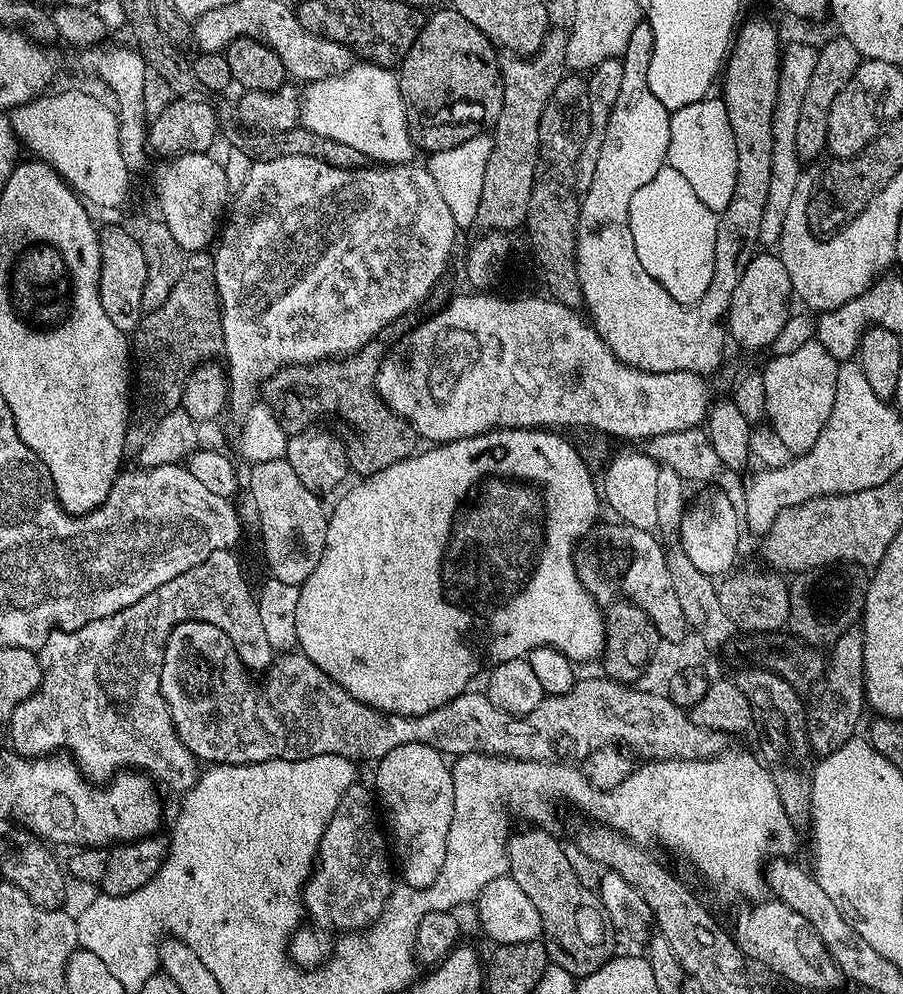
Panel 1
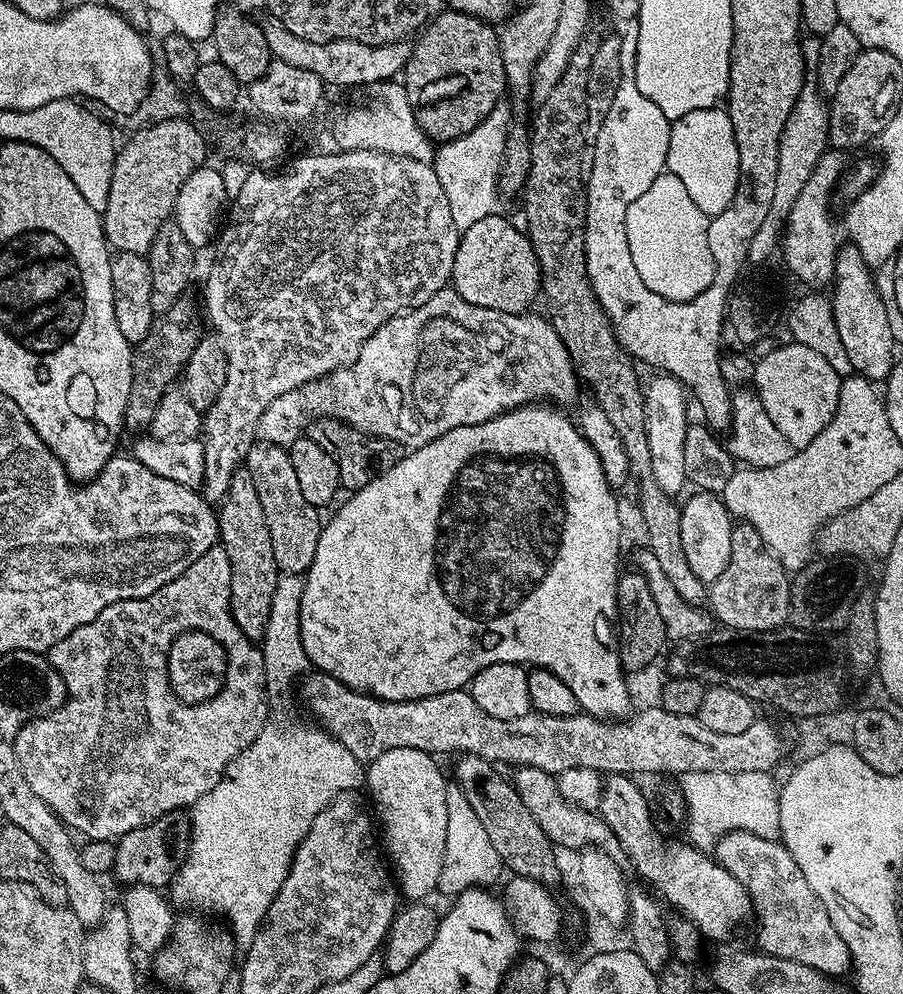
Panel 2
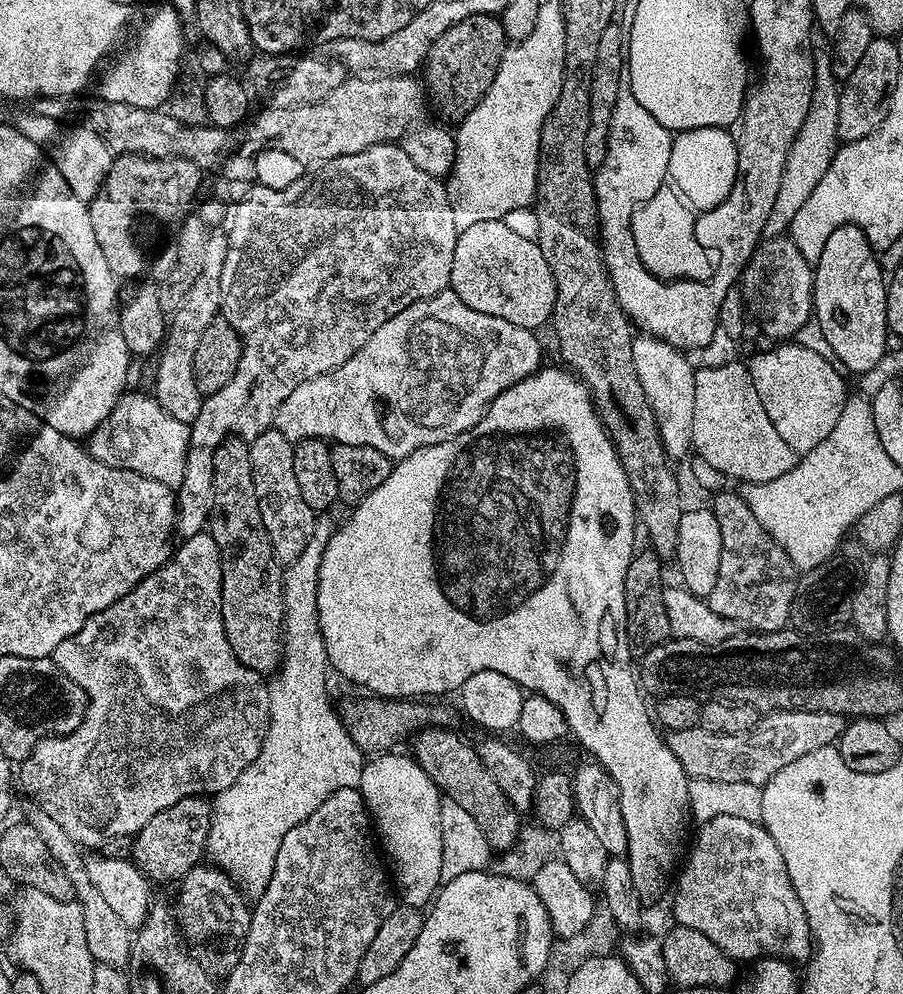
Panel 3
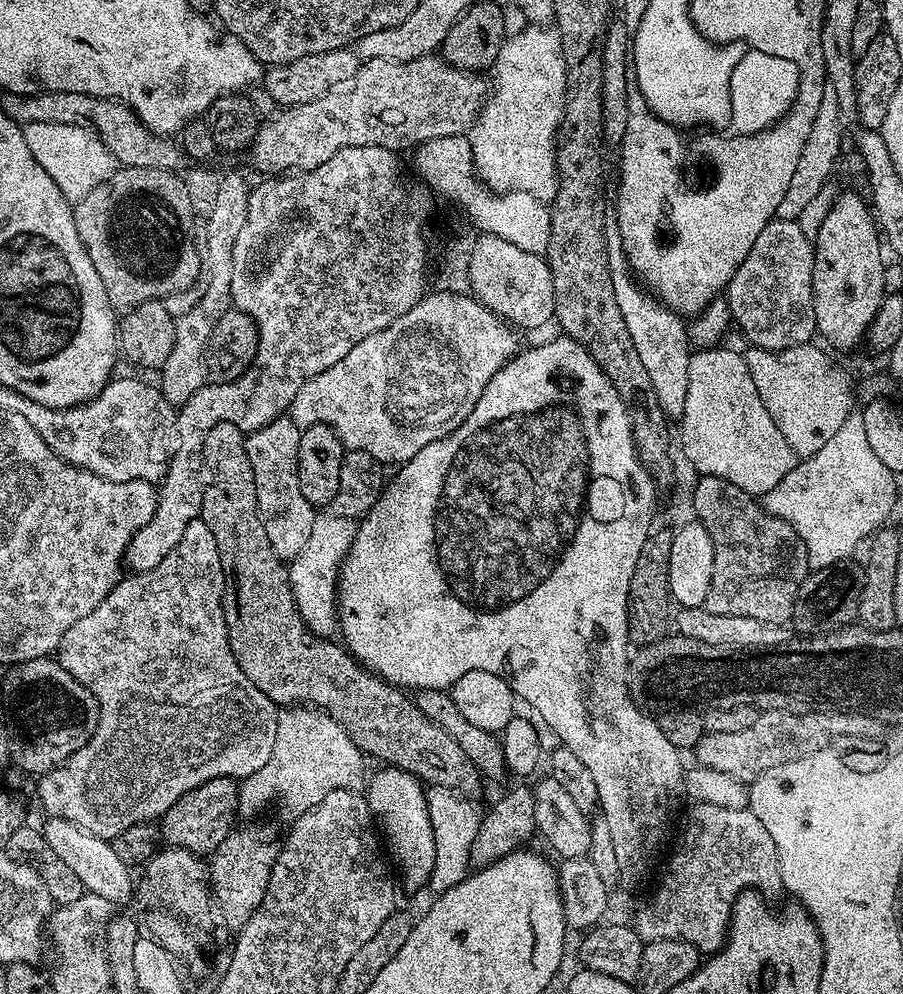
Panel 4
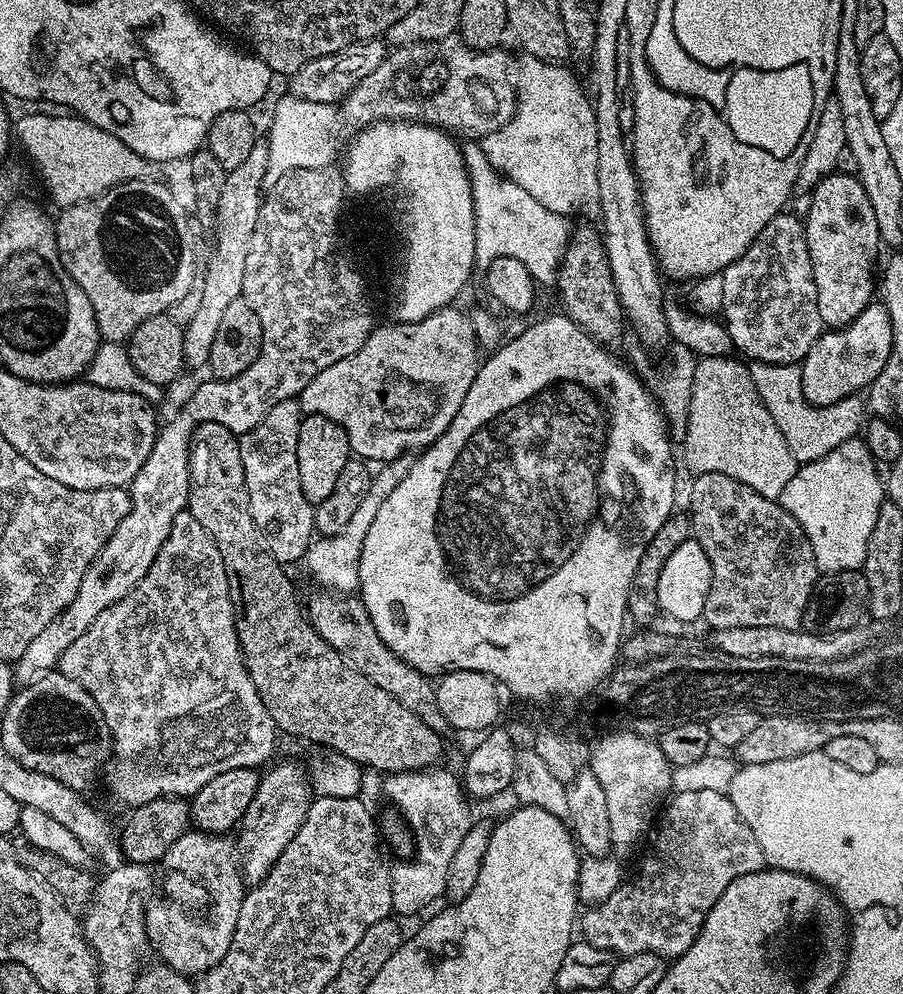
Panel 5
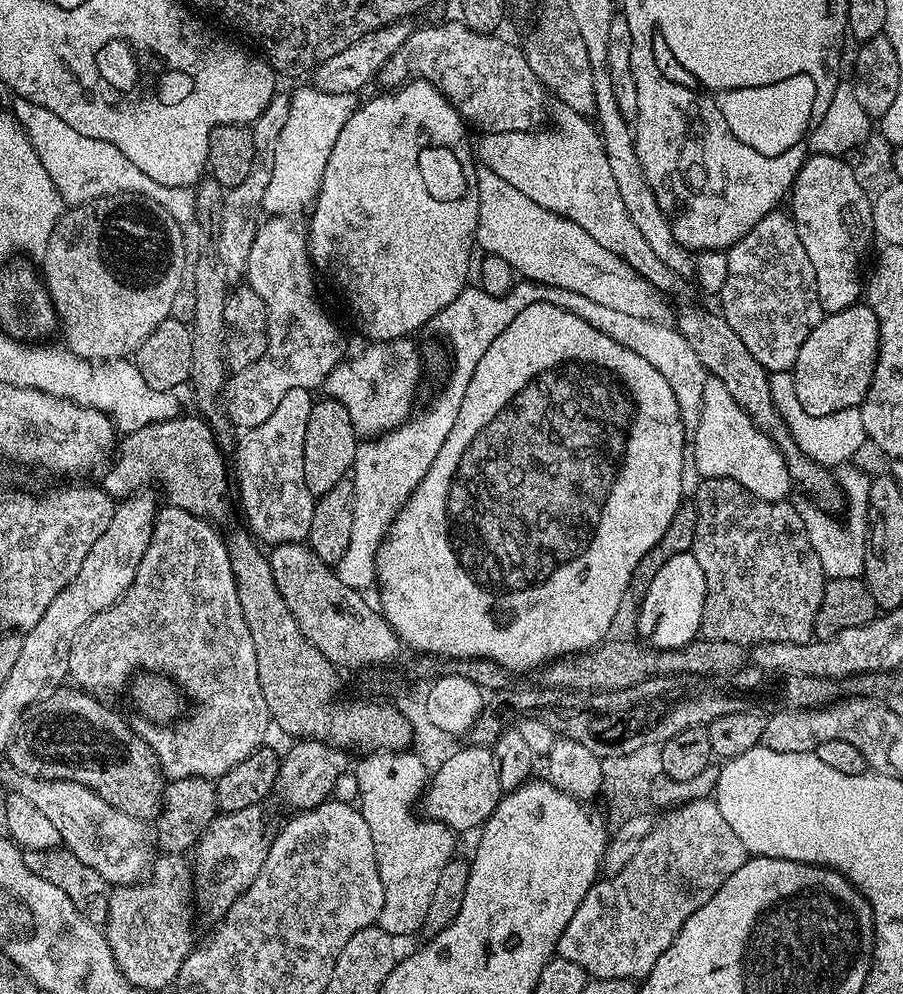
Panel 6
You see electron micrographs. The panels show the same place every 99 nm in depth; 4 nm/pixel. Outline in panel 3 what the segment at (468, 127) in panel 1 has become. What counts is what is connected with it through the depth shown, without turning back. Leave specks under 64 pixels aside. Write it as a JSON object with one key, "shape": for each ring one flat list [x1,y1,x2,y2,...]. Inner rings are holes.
{"shape":[[467,16,462,18,434,46,430,46,428,59,422,65,422,83,427,99,448,120,459,122,464,115,490,90,494,74,504,57,506,37,504,25,496,16]]}

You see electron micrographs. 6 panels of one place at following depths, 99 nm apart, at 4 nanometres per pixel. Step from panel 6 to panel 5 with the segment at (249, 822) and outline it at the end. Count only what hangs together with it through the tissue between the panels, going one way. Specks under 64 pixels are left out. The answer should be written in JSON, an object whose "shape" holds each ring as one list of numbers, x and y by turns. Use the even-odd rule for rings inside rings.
{"shape":[[189,830,166,850,160,859,159,871,164,871,164,877,159,877,158,892,161,896,147,901,144,909,144,928,148,931,148,943,169,965,171,971,178,972,189,978,199,977,201,972,210,970,222,962,226,950,230,950,230,942,234,934,234,926,238,926,238,914,242,910,246,885,240,874,240,862,236,845,227,835]]}

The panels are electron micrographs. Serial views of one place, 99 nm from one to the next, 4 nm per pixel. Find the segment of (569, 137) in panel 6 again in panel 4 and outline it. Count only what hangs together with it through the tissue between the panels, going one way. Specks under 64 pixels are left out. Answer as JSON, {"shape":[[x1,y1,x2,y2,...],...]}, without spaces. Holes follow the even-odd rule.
{"shape":[[524,27,528,28,507,37,506,58,501,59,495,69,496,88,494,84,467,137,474,154,476,174,493,193,525,192,534,194,534,198,539,200,551,202,556,197,556,132,564,113,566,58,562,54,560,34,555,27]]}

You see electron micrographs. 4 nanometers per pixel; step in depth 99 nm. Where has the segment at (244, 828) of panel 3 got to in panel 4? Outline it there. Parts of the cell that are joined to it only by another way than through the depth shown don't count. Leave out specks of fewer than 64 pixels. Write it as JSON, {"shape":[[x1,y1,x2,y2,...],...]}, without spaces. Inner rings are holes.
{"shape":[[324,510,314,518,314,526,304,548,287,565,288,581,294,594,294,602,298,606,298,614,308,630,321,638,331,637,338,628,338,581,340,568,344,564,346,554,356,537,358,527,356,520,332,515],[311,706,285,707,278,715,278,738,274,738,274,754,270,754,270,762,266,762,262,770,243,777,240,784,239,815,252,816,255,812,262,811,271,800,280,799,280,804,289,812,289,817,301,816,334,790,355,792,363,789,366,784,364,763,366,757,359,746,353,742,350,734,346,734,342,725,334,718,330,718,326,712]]}

